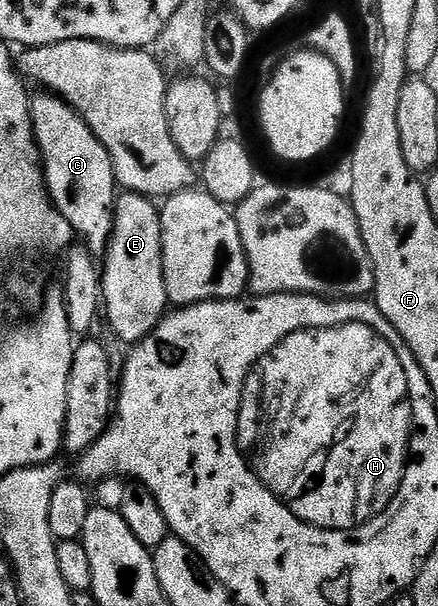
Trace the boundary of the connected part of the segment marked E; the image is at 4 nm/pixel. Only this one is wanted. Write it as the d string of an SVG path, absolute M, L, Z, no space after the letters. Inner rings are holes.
M127 192L116 201L115 227L107 252L102 255L101 269L105 322L107 318L112 332L126 344L148 338L169 310L163 275L163 233L159 210L152 199Z

